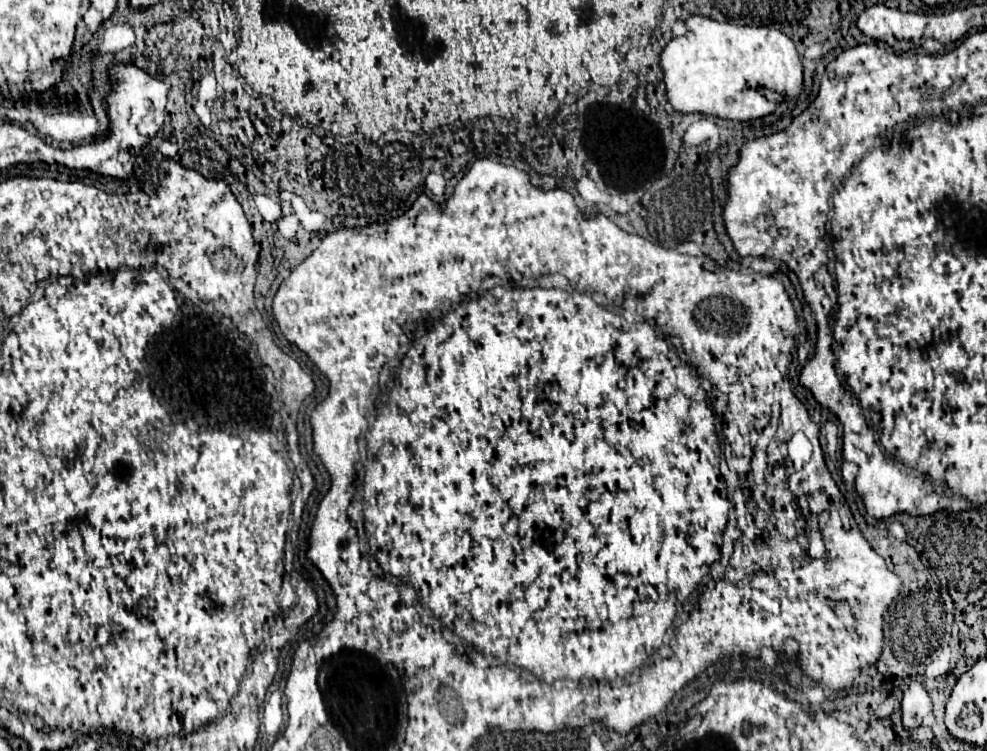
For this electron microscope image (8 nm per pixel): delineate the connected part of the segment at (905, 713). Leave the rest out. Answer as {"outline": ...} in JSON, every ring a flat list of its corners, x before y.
{"outline":[[912,682,902,698,902,724,906,730,914,730,922,724,924,716,932,712,932,702,922,684]]}

